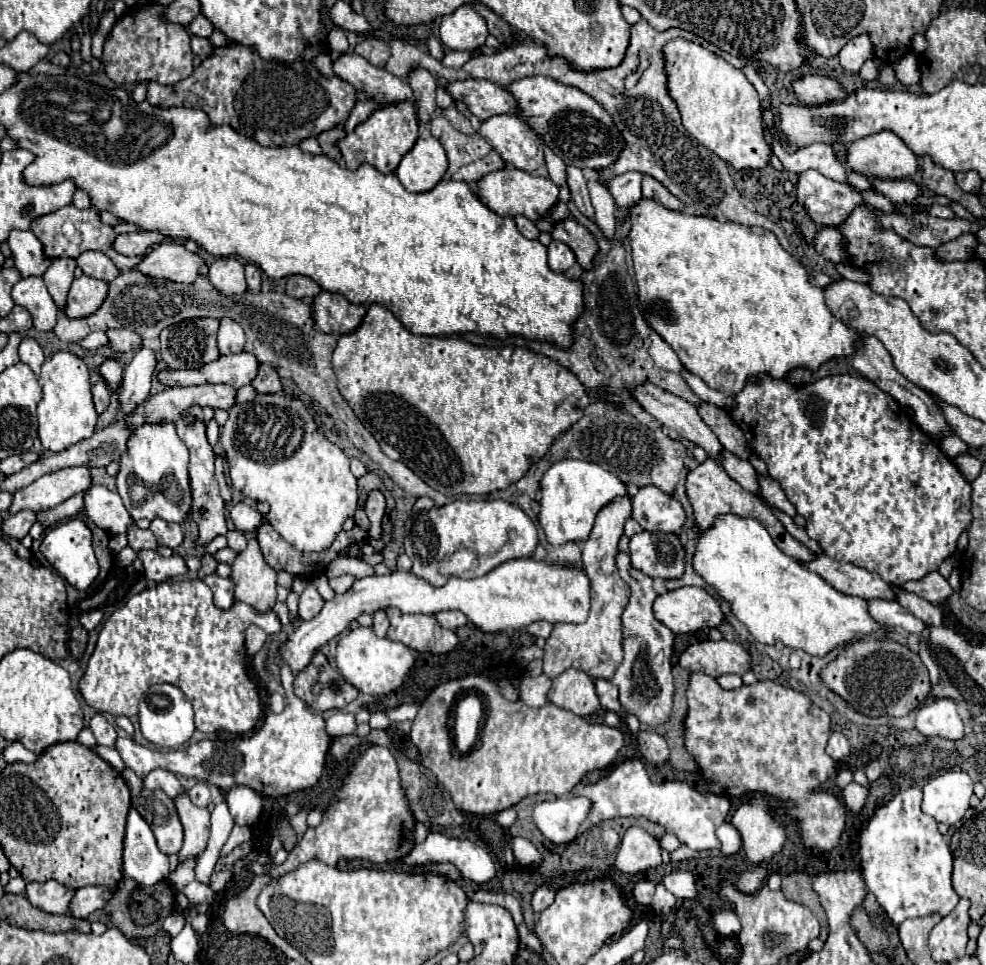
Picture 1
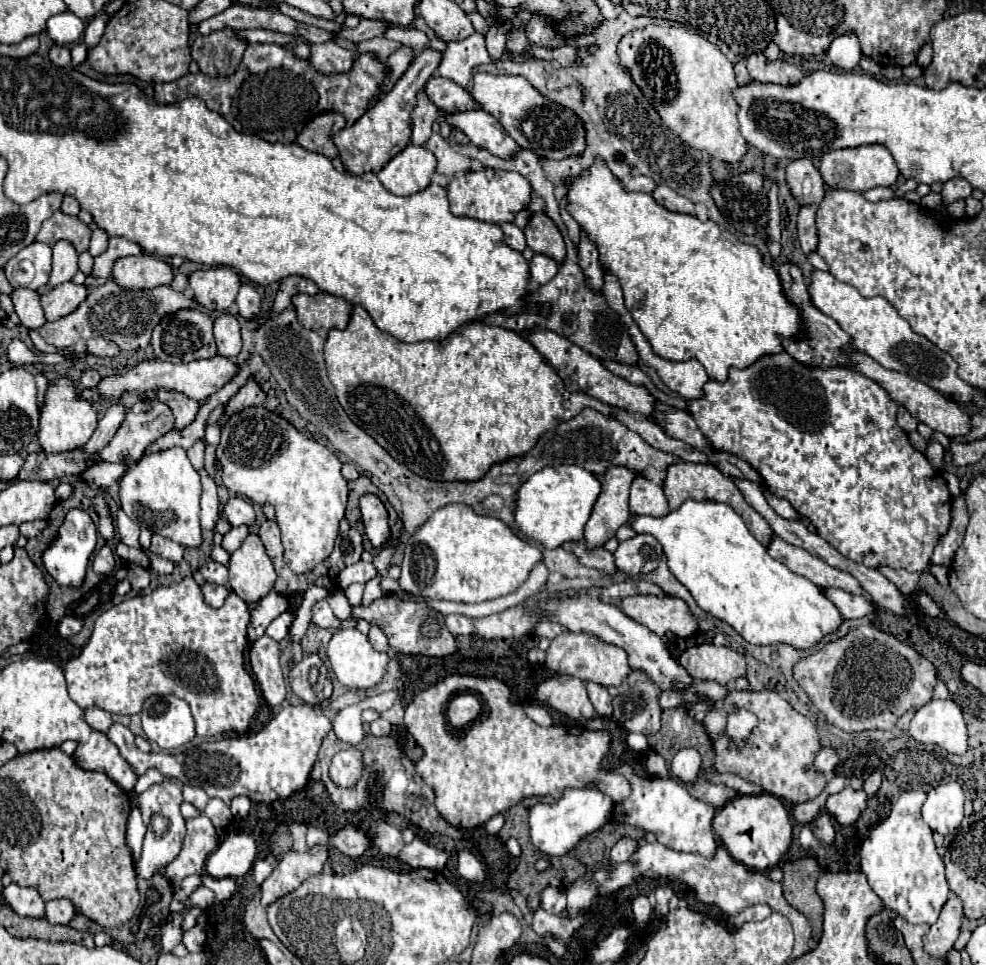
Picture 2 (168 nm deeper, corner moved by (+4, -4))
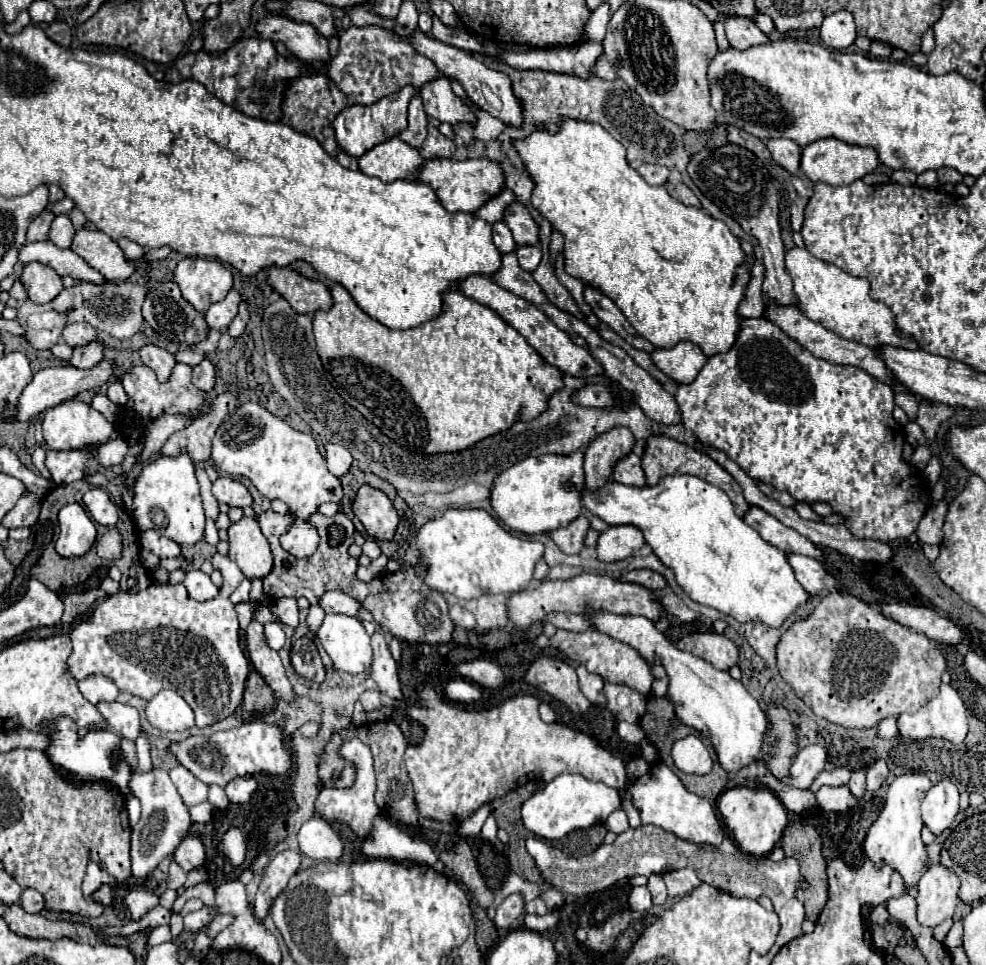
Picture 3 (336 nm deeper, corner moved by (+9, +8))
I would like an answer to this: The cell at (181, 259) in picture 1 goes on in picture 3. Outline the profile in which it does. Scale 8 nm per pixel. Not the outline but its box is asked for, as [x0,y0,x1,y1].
[71,230,135,282]

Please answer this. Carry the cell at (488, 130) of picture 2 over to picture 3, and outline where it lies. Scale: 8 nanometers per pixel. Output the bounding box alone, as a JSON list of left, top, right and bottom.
[419,76,475,124]

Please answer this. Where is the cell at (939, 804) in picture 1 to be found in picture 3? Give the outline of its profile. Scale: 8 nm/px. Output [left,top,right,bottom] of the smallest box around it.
[921,780,959,836]

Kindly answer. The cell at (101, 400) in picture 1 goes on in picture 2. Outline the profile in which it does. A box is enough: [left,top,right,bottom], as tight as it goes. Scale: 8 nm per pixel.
[80,370,102,388]

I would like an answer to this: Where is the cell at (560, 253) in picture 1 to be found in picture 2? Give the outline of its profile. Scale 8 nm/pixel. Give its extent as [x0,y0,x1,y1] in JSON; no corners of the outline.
[530,254,558,286]

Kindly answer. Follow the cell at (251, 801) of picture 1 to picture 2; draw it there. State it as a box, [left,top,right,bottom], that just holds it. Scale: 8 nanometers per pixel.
[230,798,252,818]

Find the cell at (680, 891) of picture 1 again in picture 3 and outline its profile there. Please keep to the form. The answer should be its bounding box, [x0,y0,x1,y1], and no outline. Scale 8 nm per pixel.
[649,874,667,906]

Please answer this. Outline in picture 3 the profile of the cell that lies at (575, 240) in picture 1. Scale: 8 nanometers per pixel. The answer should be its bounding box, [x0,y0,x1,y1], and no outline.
[503,202,539,246]

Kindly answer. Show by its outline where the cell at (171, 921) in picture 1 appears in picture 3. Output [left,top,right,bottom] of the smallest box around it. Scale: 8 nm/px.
[147,926,171,946]

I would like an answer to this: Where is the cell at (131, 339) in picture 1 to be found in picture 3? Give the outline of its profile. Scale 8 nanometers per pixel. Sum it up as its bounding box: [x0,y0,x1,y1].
[63,324,97,346]

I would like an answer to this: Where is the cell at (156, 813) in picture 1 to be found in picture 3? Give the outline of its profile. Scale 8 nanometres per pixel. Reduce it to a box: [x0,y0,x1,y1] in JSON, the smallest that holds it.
[131,768,191,878]

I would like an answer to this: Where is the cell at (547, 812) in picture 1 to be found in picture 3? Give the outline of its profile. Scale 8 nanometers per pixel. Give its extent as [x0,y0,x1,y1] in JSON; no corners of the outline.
[521,774,621,840]

